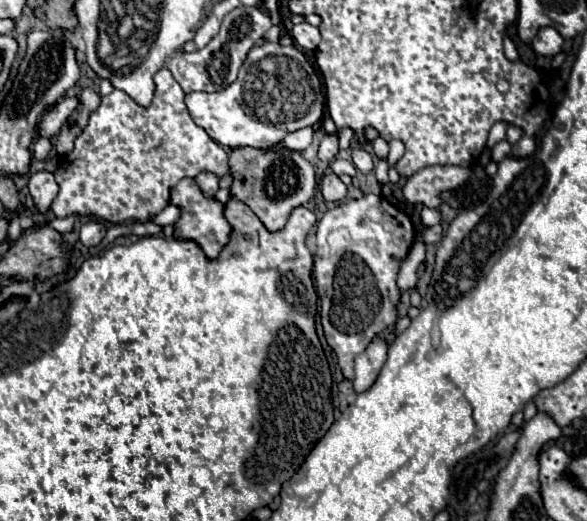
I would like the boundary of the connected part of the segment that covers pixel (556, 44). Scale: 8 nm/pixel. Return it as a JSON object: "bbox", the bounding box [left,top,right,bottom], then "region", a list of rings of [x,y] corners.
{"bbox":[533,26,563,56],"region":[[[545,26],[537,32],[535,40],[533,40],[533,50],[537,54],[543,54],[543,56],[555,56],[561,52],[561,46],[563,46],[563,38],[557,30],[553,30],[551,26]]]}

